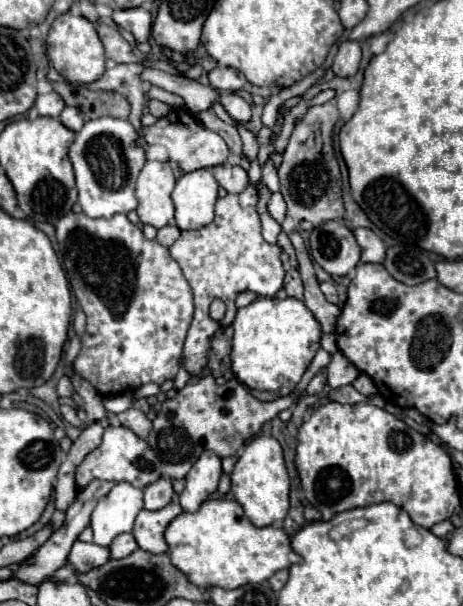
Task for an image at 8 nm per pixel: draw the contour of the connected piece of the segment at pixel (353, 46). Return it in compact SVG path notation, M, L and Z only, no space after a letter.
M344 41L338 49L332 71L338 77L350 77L358 71L358 65L360 65L360 43L358 41Z

